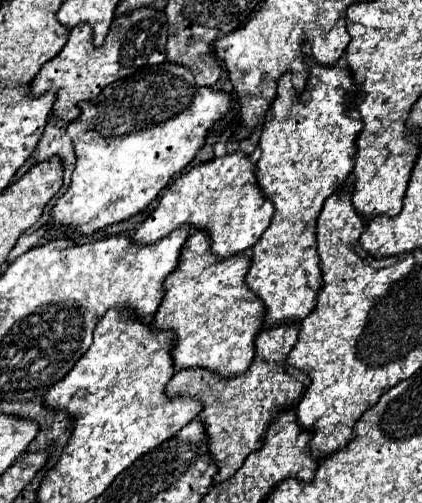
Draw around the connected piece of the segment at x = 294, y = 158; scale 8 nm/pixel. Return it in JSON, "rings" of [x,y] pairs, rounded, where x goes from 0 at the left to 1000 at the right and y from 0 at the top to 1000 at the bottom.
{"rings":[[[742,119],[732,123],[737,151],[723,171],[718,191],[704,191],[690,155],[675,147],[656,167],[656,195],[647,199],[642,215],[628,231],[628,250],[614,274],[618,314],[604,326],[604,350],[609,366],[633,390],[633,398],[647,402],[652,421],[637,453],[623,461],[614,481],[595,493],[595,529],[581,549],[581,561],[590,565],[590,577],[623,596],[628,604],[628,628],[623,628],[623,652],[642,648],[671,648],[671,644],[709,644],[723,636],[723,628],[746,612],[746,584],[761,569],[761,541],[756,541],[756,517],[746,501],[746,437],[770,406],[770,398],[794,386],[822,358],[836,334],[836,294],[841,274],[851,258],[860,254],[851,227],[832,215],[832,191],[836,191],[836,159],[822,135],[813,131],[746,131]]]}

